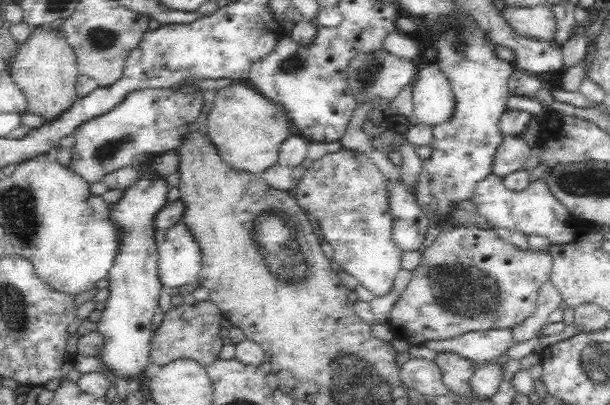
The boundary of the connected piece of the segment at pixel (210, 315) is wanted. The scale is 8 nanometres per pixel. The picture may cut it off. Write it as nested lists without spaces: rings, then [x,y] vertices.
[[[210,300],[197,301],[197,304],[173,305],[171,310],[164,313],[164,318],[158,327],[155,327],[150,340],[148,362],[154,369],[167,364],[176,358],[191,358],[195,362],[209,366],[219,359],[223,338],[221,338],[222,312]]]

